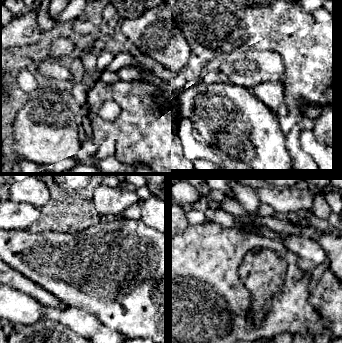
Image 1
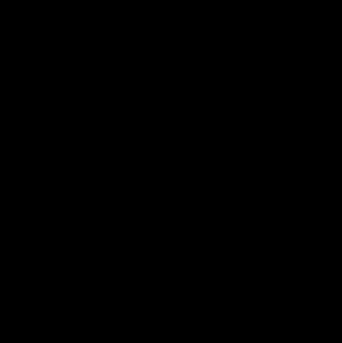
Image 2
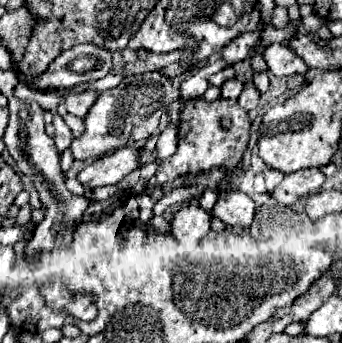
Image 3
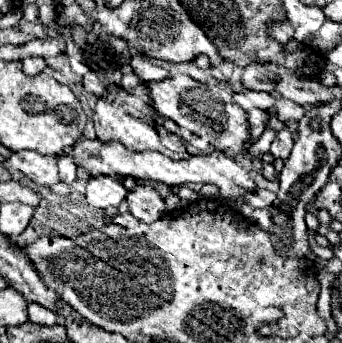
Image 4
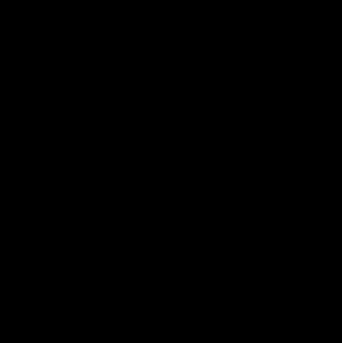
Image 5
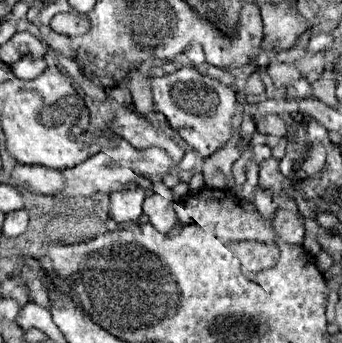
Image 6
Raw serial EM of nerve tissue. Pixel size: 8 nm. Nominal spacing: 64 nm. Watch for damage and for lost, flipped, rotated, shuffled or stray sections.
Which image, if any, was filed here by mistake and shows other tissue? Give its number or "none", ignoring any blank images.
none

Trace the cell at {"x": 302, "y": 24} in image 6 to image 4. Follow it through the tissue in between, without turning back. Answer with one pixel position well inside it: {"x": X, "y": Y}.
{"x": 284, "y": 31}

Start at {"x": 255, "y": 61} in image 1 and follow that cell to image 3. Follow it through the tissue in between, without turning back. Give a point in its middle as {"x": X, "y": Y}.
{"x": 85, "y": 63}

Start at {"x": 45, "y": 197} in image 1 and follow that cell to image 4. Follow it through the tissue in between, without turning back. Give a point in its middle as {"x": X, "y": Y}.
{"x": 11, "y": 191}

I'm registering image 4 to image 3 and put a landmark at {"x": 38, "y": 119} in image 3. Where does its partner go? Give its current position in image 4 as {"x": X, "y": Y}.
{"x": 305, "y": 130}

